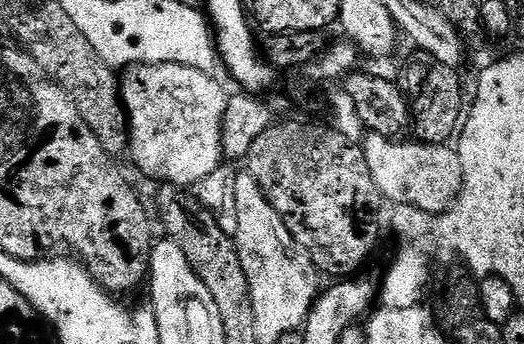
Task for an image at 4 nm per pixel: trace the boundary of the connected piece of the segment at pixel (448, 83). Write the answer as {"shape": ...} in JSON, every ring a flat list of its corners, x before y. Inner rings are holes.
{"shape":[[419,50,413,51,412,61,404,72,402,89,411,105,411,127,416,130,415,139,422,144,448,144,457,135,466,112,464,88,460,85,460,72,450,66,442,66,438,58]]}

